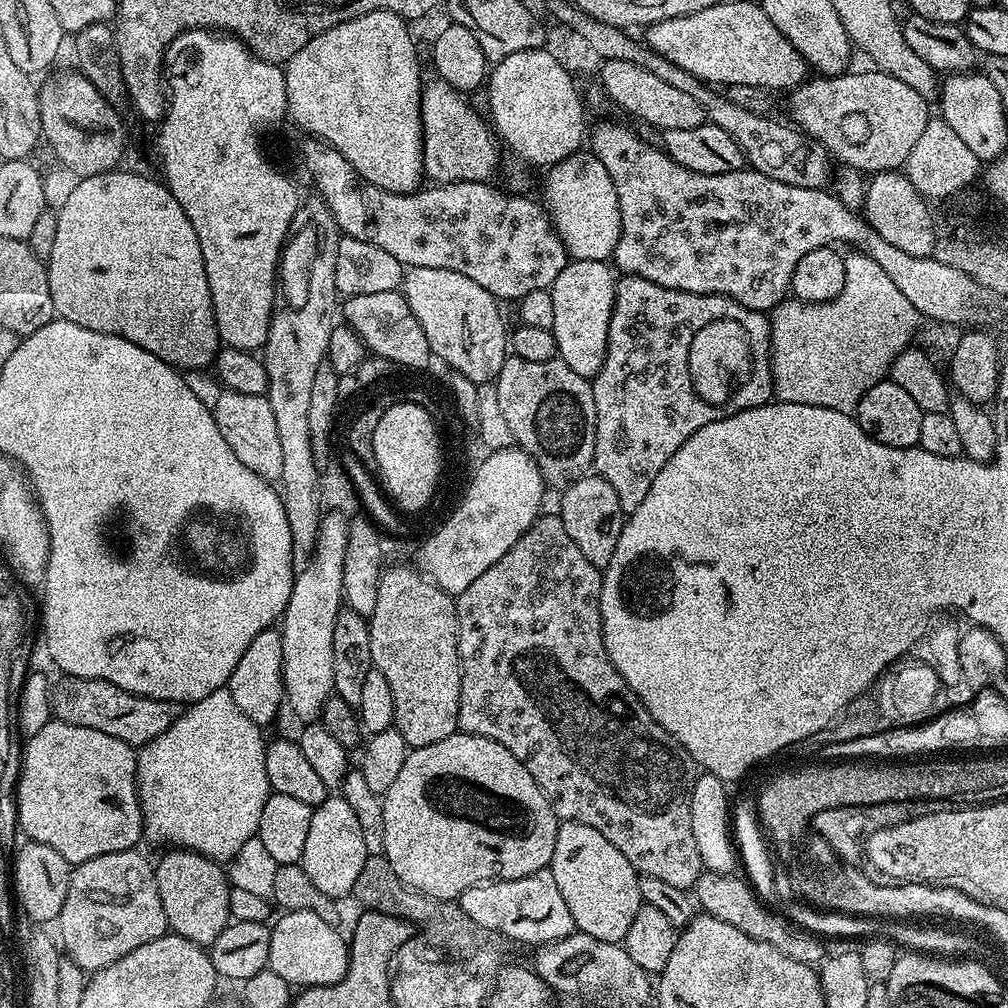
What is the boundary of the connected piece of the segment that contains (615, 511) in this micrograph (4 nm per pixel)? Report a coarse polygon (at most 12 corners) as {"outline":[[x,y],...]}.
{"outline":[[595,474],[563,489],[558,515],[586,562],[608,567],[626,514]]}

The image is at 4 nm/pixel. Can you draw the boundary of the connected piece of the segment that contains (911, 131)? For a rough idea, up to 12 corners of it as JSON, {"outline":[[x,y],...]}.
{"outline":[[885,72],[791,89],[791,123],[861,174],[903,169],[929,101]]}

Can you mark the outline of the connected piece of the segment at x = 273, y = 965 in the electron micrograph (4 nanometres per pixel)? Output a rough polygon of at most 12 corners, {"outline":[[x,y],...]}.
{"outline":[[310,910],[271,925],[268,967],[300,988],[336,984],[349,941]]}

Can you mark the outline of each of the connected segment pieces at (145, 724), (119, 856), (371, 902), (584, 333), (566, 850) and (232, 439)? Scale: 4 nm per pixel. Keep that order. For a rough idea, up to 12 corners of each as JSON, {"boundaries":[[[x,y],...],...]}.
{"boundaries":[[[69,675],[55,681],[52,715],[149,744],[181,705]],[[140,850],[75,865],[58,927],[88,974],[169,931]],[[369,856],[351,895],[436,944],[474,950],[485,929],[457,901],[406,887],[385,856]],[[569,259],[550,289],[559,359],[596,376],[617,282]],[[566,820],[550,870],[577,929],[620,944],[641,875]],[[220,390],[210,407],[226,446],[279,481],[282,445],[267,395]]]}

